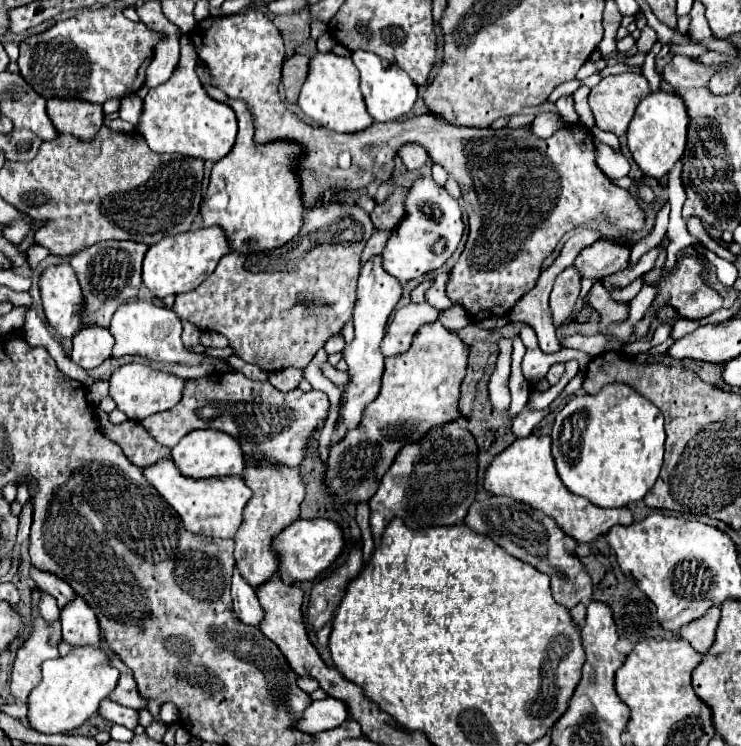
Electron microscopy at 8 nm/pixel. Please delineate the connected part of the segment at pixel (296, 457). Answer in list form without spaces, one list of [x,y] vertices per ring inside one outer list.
[[[210,373],[200,379],[186,379],[180,403],[168,411],[160,411],[142,419],[142,425],[164,447],[172,449],[186,433],[194,429],[218,429],[236,437],[246,455],[266,455],[274,463],[296,467],[302,463],[302,447],[314,433],[320,419],[328,417],[328,397],[322,391],[302,393],[294,389],[282,393],[270,383],[246,379],[242,373]]]

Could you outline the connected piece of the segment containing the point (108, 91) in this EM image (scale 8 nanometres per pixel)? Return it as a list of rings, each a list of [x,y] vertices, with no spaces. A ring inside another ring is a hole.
[[[116,7],[86,9],[76,17],[58,21],[48,31],[20,43],[20,75],[44,99],[82,99],[88,103],[106,103],[108,99],[124,99],[134,95],[146,83],[146,69],[154,59],[154,49],[164,37],[150,31],[144,23],[134,23]]]

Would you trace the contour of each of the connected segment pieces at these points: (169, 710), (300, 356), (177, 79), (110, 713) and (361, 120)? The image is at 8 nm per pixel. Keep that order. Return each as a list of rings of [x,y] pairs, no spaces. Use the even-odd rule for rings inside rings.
[[[164,703],[162,707],[160,707],[160,719],[164,721],[164,723],[172,723],[172,721],[178,721],[178,709],[172,705],[172,703]]]
[[[322,205],[312,207],[304,215],[300,233],[286,245],[258,255],[224,255],[216,271],[200,283],[194,291],[176,295],[172,309],[180,319],[222,333],[238,357],[254,363],[264,371],[280,371],[286,367],[306,367],[324,343],[342,331],[352,319],[356,305],[356,281],[360,273],[360,257],[366,239],[372,235],[372,221],[368,213],[354,205]]]
[[[188,35],[180,39],[180,53],[180,63],[172,77],[166,83],[150,89],[150,93],[144,97],[144,111],[138,129],[154,153],[180,153],[204,161],[218,161],[228,155],[234,145],[238,131],[236,115],[226,103],[214,101],[204,91],[194,71],[198,57]]]
[[[104,699],[104,703],[100,703],[100,711],[98,713],[104,719],[108,719],[112,723],[118,723],[118,725],[124,725],[128,729],[136,729],[138,719],[140,719],[140,713],[136,709],[130,709],[130,707],[112,703],[110,699]]]
[[[318,53],[310,59],[310,71],[300,91],[298,107],[304,111],[304,115],[318,121],[322,127],[338,133],[356,133],[374,123],[358,89],[358,69],[348,57],[338,57],[334,53]]]

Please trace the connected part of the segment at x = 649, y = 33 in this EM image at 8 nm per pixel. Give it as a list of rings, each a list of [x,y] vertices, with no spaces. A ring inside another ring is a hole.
[[[650,27],[642,29],[641,36],[636,41],[638,52],[648,53],[656,41],[657,41],[657,34],[654,31],[654,29],[650,29]]]

